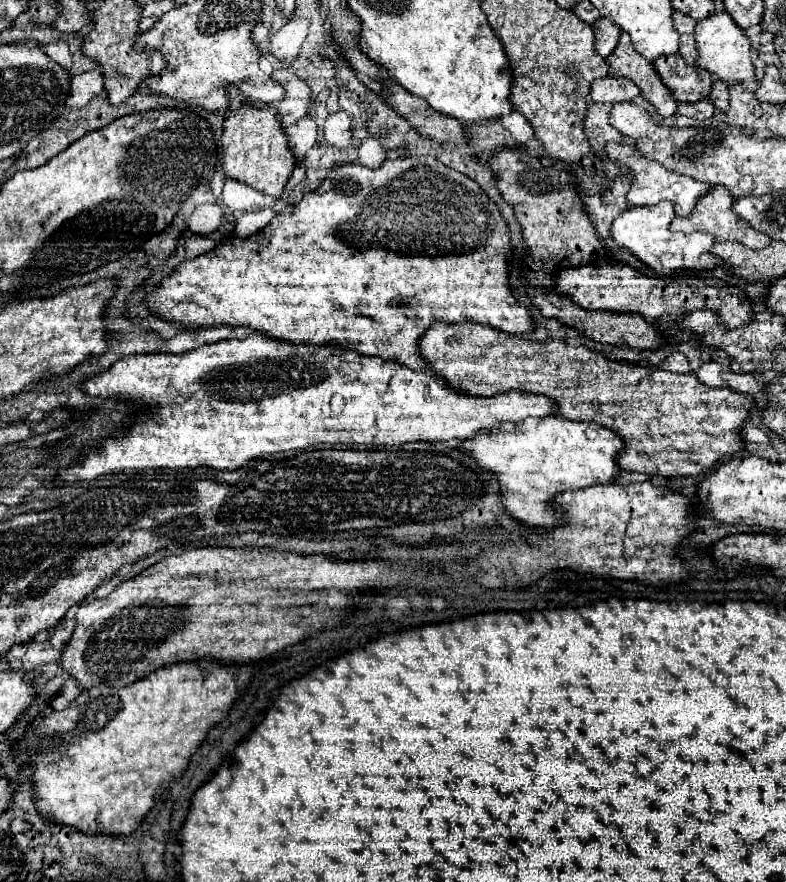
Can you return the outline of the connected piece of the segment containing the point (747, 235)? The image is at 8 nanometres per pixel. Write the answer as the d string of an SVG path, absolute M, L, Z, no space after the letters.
M712 187L704 197L698 199L694 211L688 217L674 217L672 219L672 231L682 231L682 233L692 233L692 231L704 231L712 235L718 243L720 241L738 241L750 249L764 249L770 245L768 235L752 229L744 219L738 219L732 211L732 201L734 197L724 189L724 187Z

